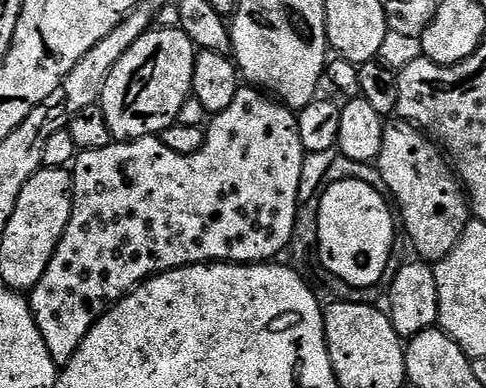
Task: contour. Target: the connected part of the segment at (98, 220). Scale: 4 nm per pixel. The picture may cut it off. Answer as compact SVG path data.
M240 87L233 103L225 107L225 111L214 114L205 129L205 140L196 153L177 155L177 151L169 151L158 136L142 137L139 141L121 141L101 147L97 151L82 150L73 162L71 174L71 218L65 227L65 235L61 243L57 243L57 251L45 267L45 275L30 290L29 300L31 314L41 331L41 339L45 339L45 347L49 347L49 355L56 366L62 367L79 350L79 344L95 325L95 320L116 305L125 295L129 295L143 281L164 273L170 269L180 269L186 265L202 265L204 263L267 263L277 251L292 244L291 236L295 233L295 216L301 212L298 203L298 187L300 186L302 161L304 159L303 144L299 134L299 118L286 105L272 99L266 92L254 87Z

